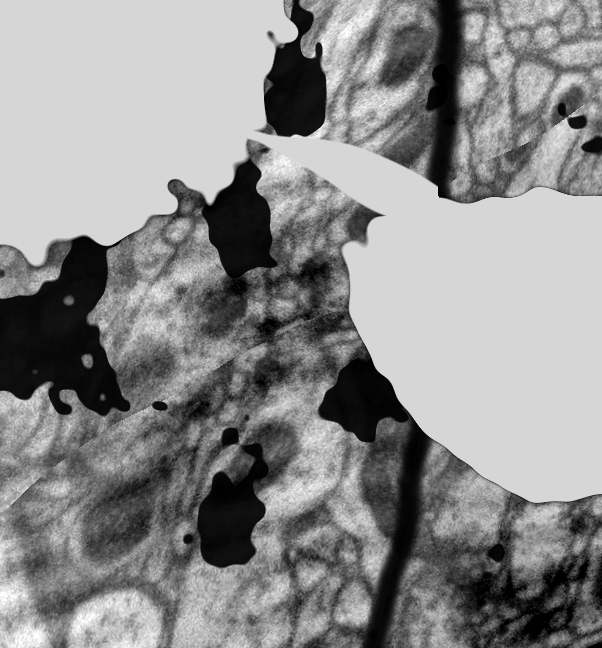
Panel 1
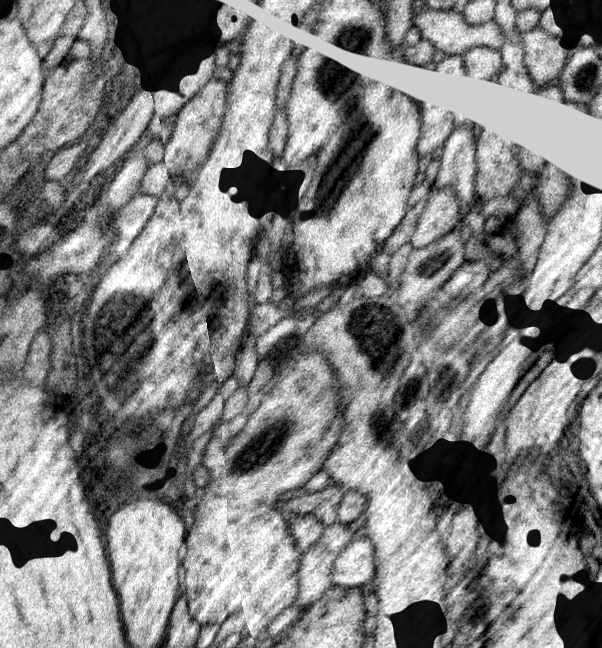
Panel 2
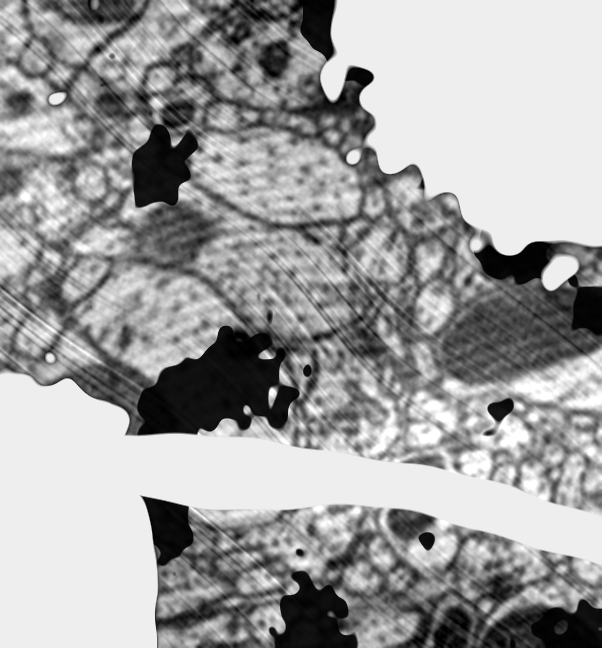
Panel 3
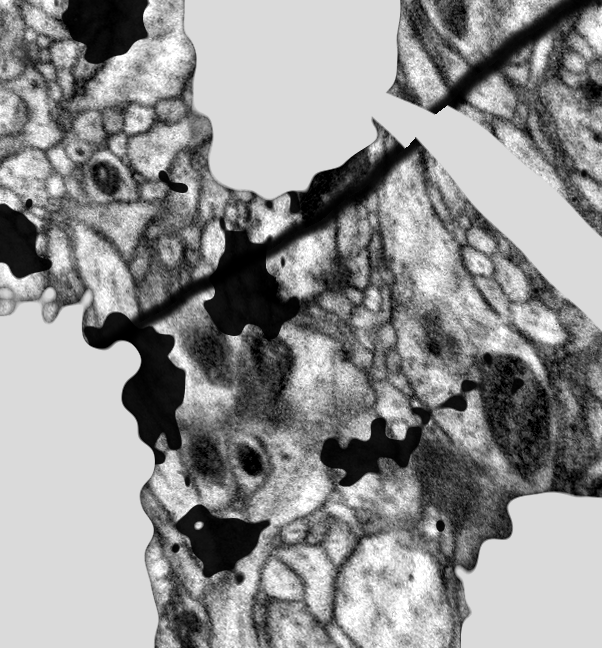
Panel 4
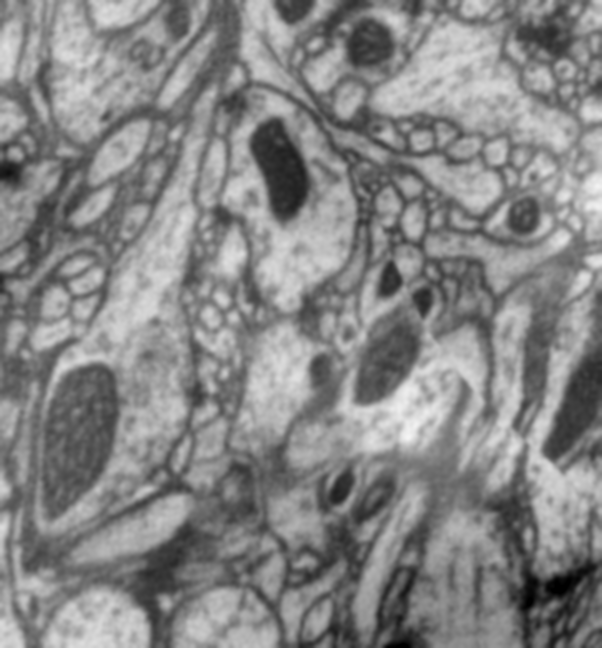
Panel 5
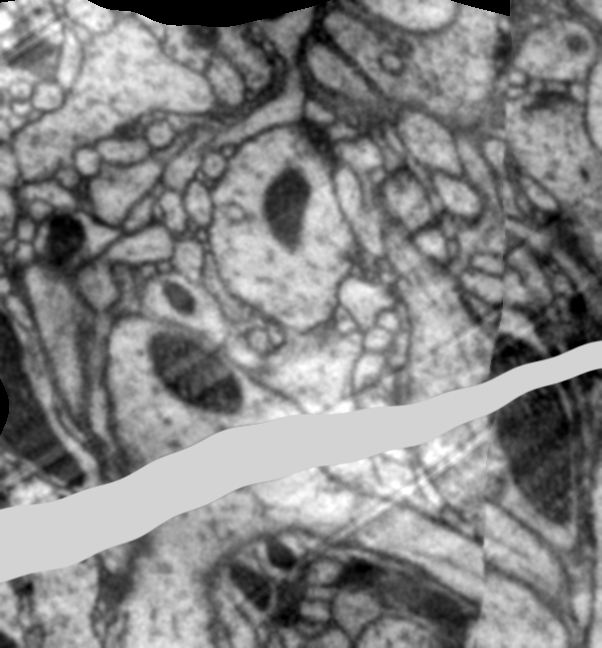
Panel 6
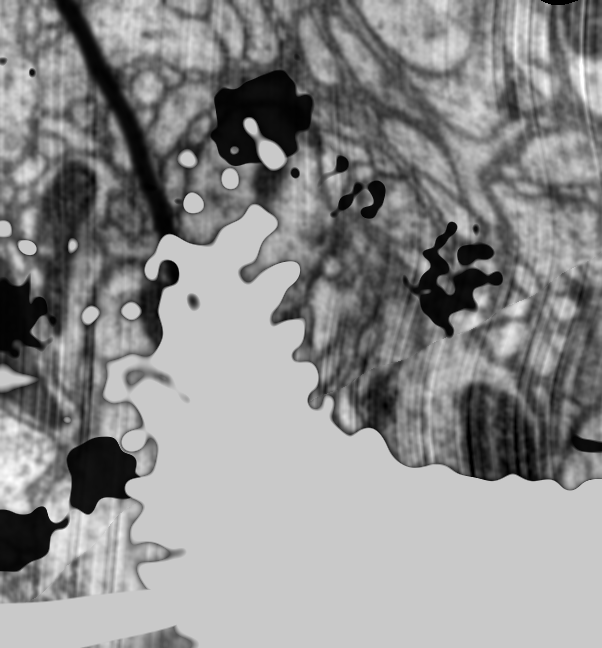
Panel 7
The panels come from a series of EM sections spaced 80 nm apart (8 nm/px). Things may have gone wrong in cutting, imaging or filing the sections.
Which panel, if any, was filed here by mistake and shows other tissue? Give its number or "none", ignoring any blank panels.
3

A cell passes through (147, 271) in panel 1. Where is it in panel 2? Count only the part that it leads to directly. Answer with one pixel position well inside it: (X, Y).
(128, 223)

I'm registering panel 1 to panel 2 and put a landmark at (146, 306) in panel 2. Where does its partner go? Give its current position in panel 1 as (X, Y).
(171, 337)

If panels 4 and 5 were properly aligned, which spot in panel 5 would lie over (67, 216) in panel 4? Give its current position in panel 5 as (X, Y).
(559, 253)

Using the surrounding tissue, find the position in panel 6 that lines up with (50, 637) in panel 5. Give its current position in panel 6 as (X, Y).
(561, 639)

